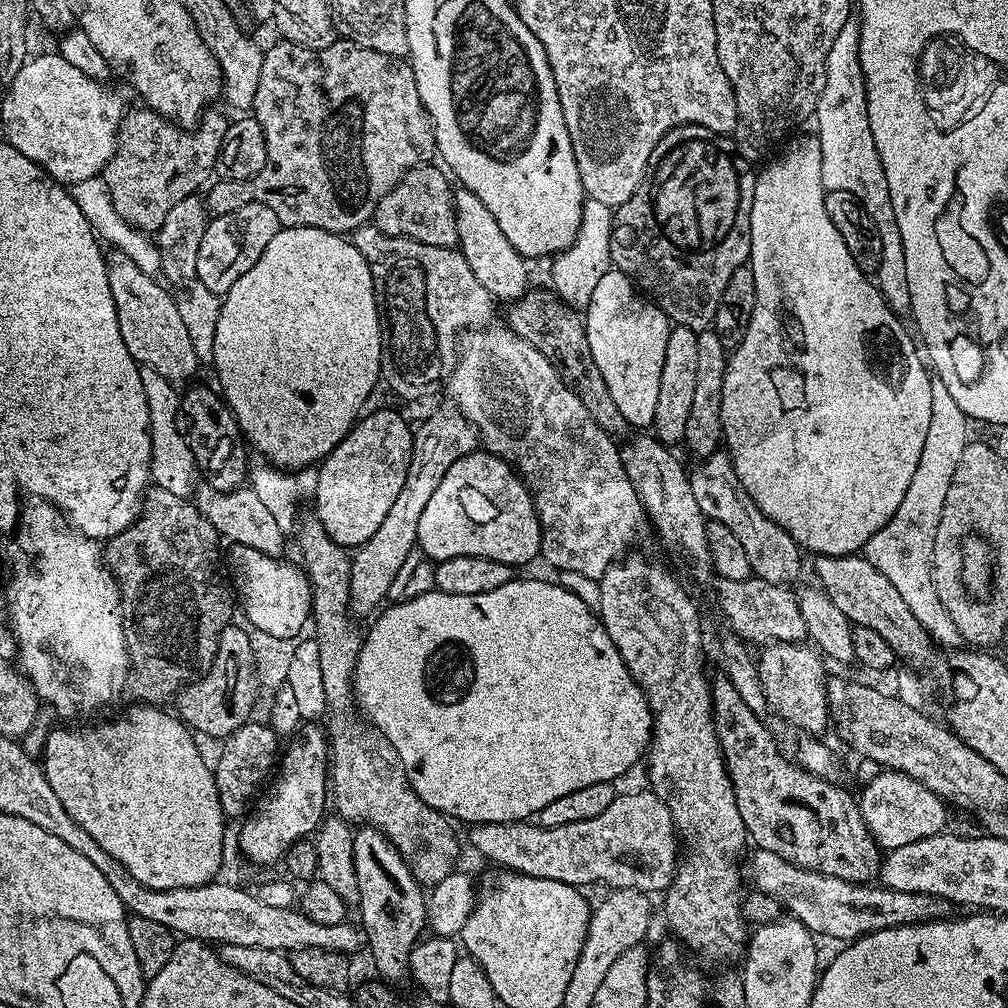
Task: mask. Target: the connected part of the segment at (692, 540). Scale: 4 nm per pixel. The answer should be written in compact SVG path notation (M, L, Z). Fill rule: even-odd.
M636 434L629 448L620 448L620 457L626 474L638 494L646 513L649 525L656 527L658 535L664 539L668 548L673 548L688 563L688 568L704 580L710 576L710 550L706 542L708 520L698 510L698 501L694 499L694 490L690 490L689 471L684 468L669 445L663 444L652 434Z

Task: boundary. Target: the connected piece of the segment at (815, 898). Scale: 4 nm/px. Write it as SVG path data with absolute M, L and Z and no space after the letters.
M756 848L746 864L746 872L752 875L755 891L780 901L795 919L801 920L817 937L829 936L839 942L851 942L870 932L886 930L894 926L921 924L927 920L943 920L951 917L954 905L951 900L921 892L890 890L871 883L855 884L842 878L830 878L818 870L806 870L797 864L770 854L770 850Z

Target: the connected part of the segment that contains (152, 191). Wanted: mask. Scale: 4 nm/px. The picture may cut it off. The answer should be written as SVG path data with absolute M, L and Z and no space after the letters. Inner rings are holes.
M139 107L133 112L131 109L120 123L116 152L102 175L118 214L122 214L130 226L156 234L178 202L197 195L199 188L203 189L213 179L225 125L201 123L199 128L204 136L195 136L192 130L167 120L151 108Z

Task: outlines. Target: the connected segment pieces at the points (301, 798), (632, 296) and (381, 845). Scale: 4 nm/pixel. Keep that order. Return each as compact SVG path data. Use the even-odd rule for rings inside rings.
M308 726L289 748L287 745L283 749L275 773L276 784L267 785L268 793L266 788L240 828L240 848L245 858L256 864L279 865L292 843L311 837L326 815L324 800L326 804L330 796L330 744L325 733L323 736L312 727L316 726Z
M609 270L598 278L598 286L586 301L588 316L583 317L584 329L590 342L590 354L594 354L594 363L602 374L602 382L606 382L606 390L610 390L610 398L618 405L622 418L633 429L648 430L652 428L654 410L658 410L658 382L662 382L662 362L666 362L666 338L670 338L673 325L668 316L657 304L645 298L635 284L624 272Z
M360 826L352 833L354 846L354 870L358 874L358 890L360 891L359 923L366 937L367 951L372 951L372 960L381 977L388 982L397 982L410 972L410 957L414 945L421 939L428 919L428 905L425 889L414 878L410 866L404 861L404 856L384 837L377 828Z

